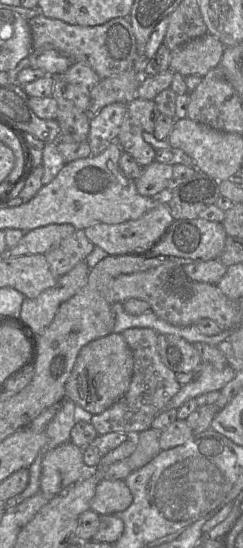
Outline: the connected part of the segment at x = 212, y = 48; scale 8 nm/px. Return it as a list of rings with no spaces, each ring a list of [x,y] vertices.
[[[209,33],[192,39],[171,51],[170,70],[184,77],[204,77],[220,64],[225,48]]]

